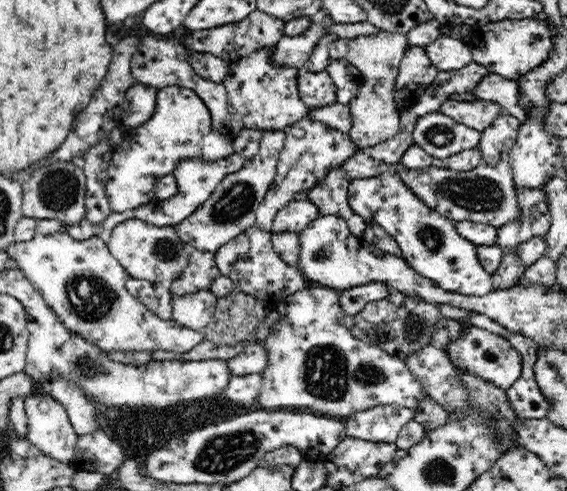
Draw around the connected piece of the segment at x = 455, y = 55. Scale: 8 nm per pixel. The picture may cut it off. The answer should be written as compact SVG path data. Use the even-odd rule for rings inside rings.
M440 36L434 43L425 46L426 55L438 71L460 70L473 62L468 43Z

